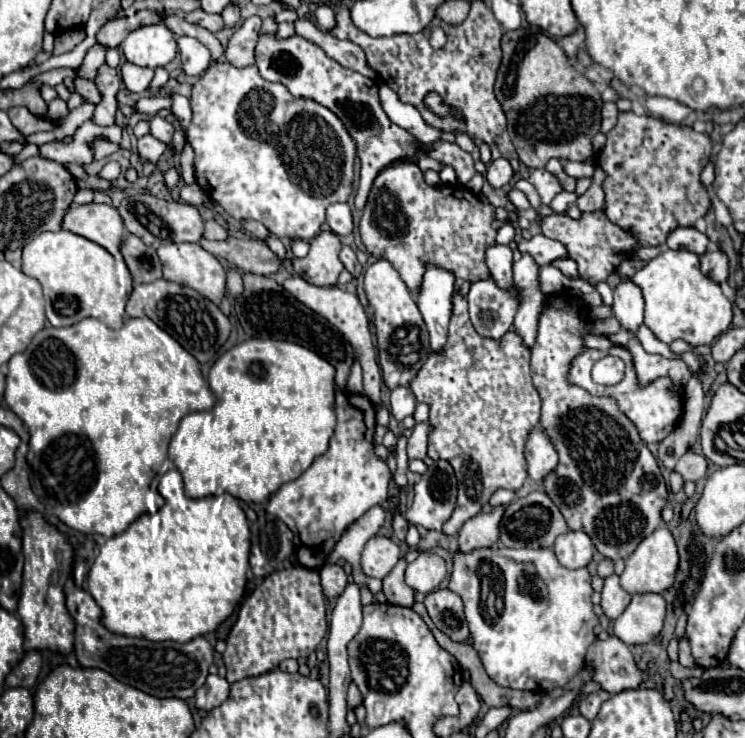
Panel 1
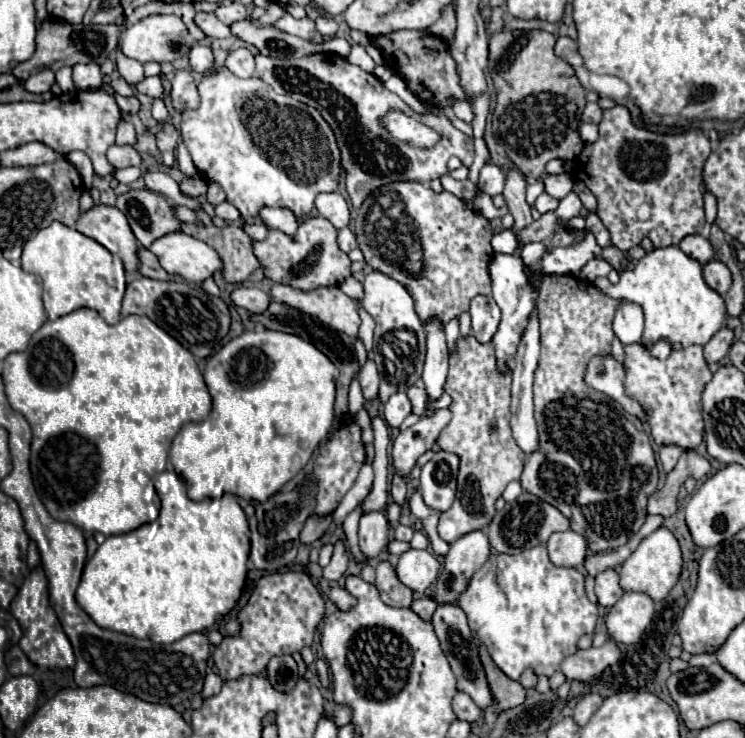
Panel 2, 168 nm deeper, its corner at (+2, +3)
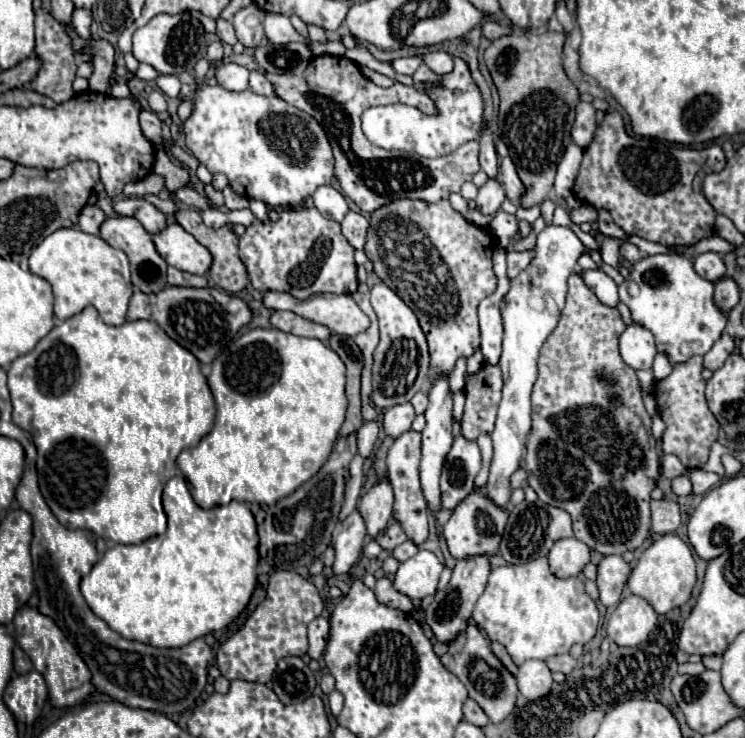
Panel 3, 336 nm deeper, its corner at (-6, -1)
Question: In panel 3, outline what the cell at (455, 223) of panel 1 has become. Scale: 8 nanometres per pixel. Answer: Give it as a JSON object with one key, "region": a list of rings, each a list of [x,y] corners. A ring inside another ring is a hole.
{"region":[[[400,198],[394,200],[392,204],[386,204],[378,210],[372,212],[370,218],[370,226],[368,226],[368,236],[366,236],[366,246],[364,252],[370,258],[370,262],[374,264],[374,272],[380,276],[380,280],[390,286],[418,316],[420,326],[428,338],[428,346],[430,346],[430,380],[436,378],[436,372],[452,372],[454,364],[460,356],[470,356],[478,346],[480,346],[480,332],[478,332],[478,302],[482,298],[486,298],[488,294],[492,294],[496,290],[496,276],[492,272],[492,252],[494,252],[494,236],[480,228],[474,226],[470,222],[464,220],[464,216],[460,216],[460,212],[456,212],[448,200],[440,200],[436,204],[428,204],[424,200],[408,200],[408,198]],[[434,228],[434,234],[428,230]],[[412,236],[412,238],[410,238]],[[440,236],[440,244],[436,246],[436,254],[432,250],[432,254],[428,252],[430,242],[438,242]],[[412,242],[418,242],[422,248],[418,252],[418,248],[412,248]],[[426,242],[426,246],[424,246]],[[412,252],[412,254],[408,254]]]}

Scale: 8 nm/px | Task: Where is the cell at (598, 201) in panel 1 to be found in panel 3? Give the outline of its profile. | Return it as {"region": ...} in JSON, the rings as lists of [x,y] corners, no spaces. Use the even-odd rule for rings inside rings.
{"region":[[[656,254],[656,256],[646,256],[638,264],[634,264],[634,270],[630,276],[624,280],[624,286],[628,290],[628,296],[620,294],[620,300],[630,308],[632,320],[636,324],[642,324],[648,328],[654,338],[656,338],[656,348],[660,354],[666,354],[672,364],[676,362],[686,362],[688,358],[700,354],[704,356],[712,344],[720,338],[726,326],[726,314],[720,312],[714,304],[714,282],[704,280],[702,276],[696,274],[692,260],[680,254]]]}

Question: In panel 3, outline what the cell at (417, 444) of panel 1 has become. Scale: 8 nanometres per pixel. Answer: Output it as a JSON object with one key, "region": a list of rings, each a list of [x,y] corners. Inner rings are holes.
{"region":[[[408,430],[388,450],[388,478],[394,488],[394,518],[402,522],[408,538],[416,544],[422,544],[428,538],[428,514],[424,504],[424,494],[420,492],[420,432]]]}

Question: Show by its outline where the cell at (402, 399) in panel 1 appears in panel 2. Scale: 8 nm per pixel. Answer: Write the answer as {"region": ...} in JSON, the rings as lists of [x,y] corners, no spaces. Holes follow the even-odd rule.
{"region":[[[404,392],[392,394],[390,400],[384,404],[384,420],[386,420],[386,424],[390,428],[398,428],[404,422],[404,418],[412,412],[410,408],[412,408],[410,400],[408,400],[408,396]]]}

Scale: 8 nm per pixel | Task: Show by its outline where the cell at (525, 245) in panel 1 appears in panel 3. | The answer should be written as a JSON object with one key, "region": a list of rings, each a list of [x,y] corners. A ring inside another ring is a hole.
{"region":[[[580,270],[578,272],[588,288],[594,290],[594,294],[606,304],[616,306],[618,304],[618,286],[604,270]]]}

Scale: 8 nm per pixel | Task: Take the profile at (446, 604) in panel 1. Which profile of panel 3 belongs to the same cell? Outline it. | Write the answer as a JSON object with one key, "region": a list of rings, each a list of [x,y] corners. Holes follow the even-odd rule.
{"region":[[[468,622],[466,630],[460,632],[452,642],[448,652],[440,658],[442,664],[452,672],[458,674],[460,682],[468,688],[470,698],[488,714],[492,722],[502,722],[508,718],[516,704],[518,696],[518,686],[514,676],[502,666],[502,662],[492,654],[490,650],[490,640],[478,630],[474,622]]]}

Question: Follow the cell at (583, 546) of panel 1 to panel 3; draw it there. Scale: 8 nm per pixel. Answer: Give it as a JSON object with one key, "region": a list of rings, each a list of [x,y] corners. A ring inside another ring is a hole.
{"region":[[[564,538],[552,546],[548,560],[552,574],[560,578],[578,576],[590,562],[590,548],[576,538]]]}

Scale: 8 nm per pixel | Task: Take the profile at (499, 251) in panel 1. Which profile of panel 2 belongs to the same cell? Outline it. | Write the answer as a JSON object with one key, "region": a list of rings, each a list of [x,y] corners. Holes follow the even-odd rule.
{"region":[[[494,254],[490,260],[490,276],[492,276],[492,298],[498,304],[500,312],[502,312],[502,320],[498,326],[498,332],[492,338],[492,346],[496,352],[496,364],[498,370],[504,372],[508,368],[512,368],[514,356],[516,356],[516,348],[522,340],[522,334],[530,322],[530,314],[536,308],[536,298],[538,298],[538,278],[542,276],[542,268],[540,264],[534,270],[528,270],[522,262],[522,258],[518,256],[504,256],[504,254]]]}

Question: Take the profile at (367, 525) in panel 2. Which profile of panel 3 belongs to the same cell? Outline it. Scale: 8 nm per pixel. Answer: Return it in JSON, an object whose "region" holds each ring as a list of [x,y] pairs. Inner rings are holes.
{"region":[[[388,482],[374,484],[370,492],[360,498],[358,512],[364,516],[364,524],[370,538],[378,538],[392,518],[392,486]]]}

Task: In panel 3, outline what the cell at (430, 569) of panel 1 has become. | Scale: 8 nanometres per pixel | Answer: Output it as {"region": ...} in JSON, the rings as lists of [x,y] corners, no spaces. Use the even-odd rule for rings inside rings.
{"region":[[[420,550],[416,556],[400,564],[394,576],[394,586],[408,598],[422,600],[436,592],[442,568],[442,562],[430,550]]]}

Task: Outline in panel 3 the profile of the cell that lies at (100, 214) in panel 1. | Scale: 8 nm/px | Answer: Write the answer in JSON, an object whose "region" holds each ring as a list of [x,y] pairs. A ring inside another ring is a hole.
{"region":[[[128,216],[106,218],[100,226],[100,238],[106,240],[112,248],[122,250],[128,256],[130,270],[132,270],[132,284],[136,288],[140,288],[146,294],[160,292],[166,288],[166,266],[168,264],[160,258],[160,254],[156,252],[156,248],[152,244],[152,236],[142,228],[142,224],[138,220],[132,220]]]}

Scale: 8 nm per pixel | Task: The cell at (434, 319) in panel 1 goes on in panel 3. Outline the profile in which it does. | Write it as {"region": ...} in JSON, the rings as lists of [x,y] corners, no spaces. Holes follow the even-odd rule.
{"region":[[[440,376],[436,384],[430,386],[428,390],[428,410],[426,410],[426,426],[422,430],[422,464],[420,464],[420,482],[424,496],[428,500],[428,506],[432,512],[440,510],[440,488],[438,488],[438,478],[440,470],[444,464],[444,458],[452,446],[452,390],[448,386],[448,376]]]}

